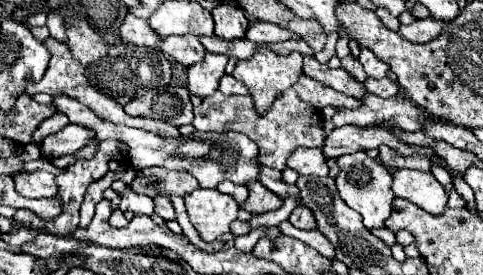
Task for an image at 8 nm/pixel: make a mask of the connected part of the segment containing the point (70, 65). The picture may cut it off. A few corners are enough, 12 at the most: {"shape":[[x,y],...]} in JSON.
{"shape":[[46,38],[52,54],[44,78],[26,88],[76,98],[102,120],[178,138],[178,128],[132,118],[92,88],[64,42]]}

